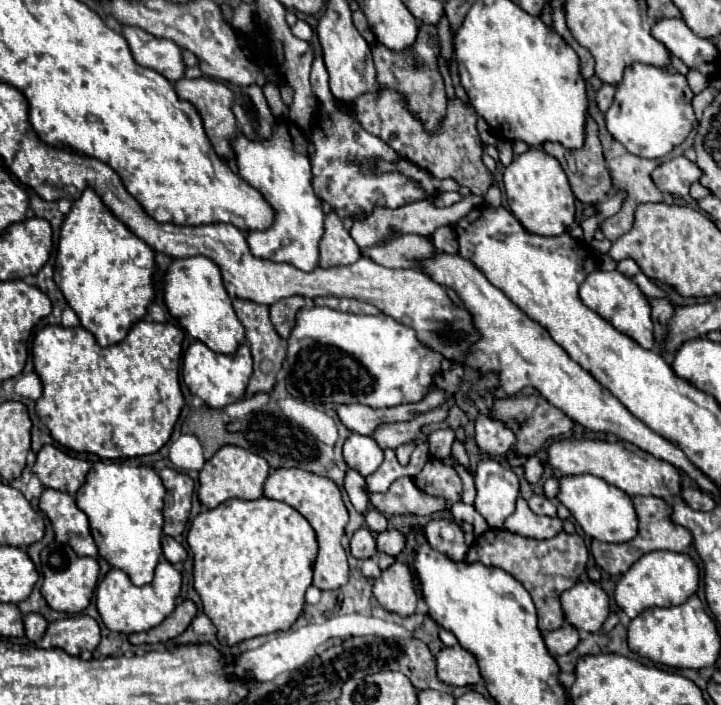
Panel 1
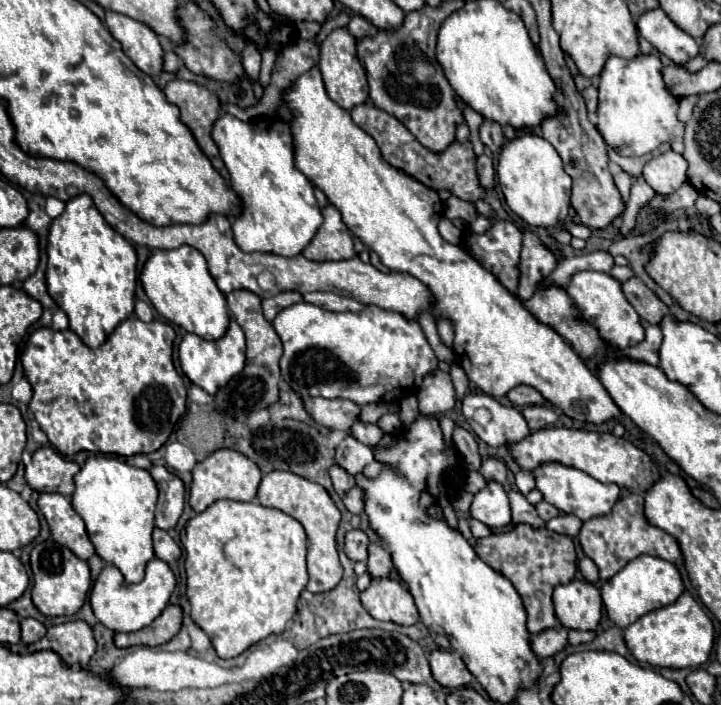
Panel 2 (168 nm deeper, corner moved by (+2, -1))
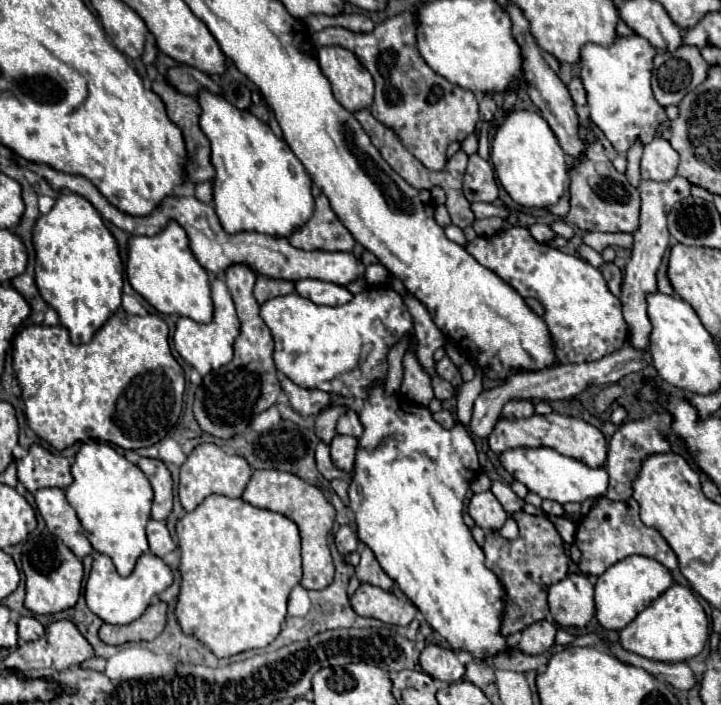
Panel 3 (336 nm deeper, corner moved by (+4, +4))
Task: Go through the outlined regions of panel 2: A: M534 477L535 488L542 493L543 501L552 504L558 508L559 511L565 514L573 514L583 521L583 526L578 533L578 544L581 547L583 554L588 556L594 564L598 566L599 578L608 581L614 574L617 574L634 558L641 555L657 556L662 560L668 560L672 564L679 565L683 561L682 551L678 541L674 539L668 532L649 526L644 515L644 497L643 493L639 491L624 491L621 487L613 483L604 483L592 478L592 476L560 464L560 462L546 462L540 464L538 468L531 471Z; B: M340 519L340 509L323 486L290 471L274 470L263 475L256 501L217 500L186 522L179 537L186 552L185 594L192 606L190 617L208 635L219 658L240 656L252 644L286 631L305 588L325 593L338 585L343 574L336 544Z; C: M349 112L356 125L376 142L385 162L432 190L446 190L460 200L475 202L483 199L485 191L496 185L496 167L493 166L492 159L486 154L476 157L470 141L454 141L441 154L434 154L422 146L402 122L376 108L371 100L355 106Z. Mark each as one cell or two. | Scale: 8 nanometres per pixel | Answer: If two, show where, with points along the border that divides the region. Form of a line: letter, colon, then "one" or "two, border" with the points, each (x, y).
A: two, border (622, 491), (607, 513), (589, 517), (583, 522)
B: two, border (255, 501), (291, 515), (303, 527), (306, 536), (308, 574), (305, 587)
C: two, border (477, 157), (475, 162), (476, 176), (479, 184), (485, 190)

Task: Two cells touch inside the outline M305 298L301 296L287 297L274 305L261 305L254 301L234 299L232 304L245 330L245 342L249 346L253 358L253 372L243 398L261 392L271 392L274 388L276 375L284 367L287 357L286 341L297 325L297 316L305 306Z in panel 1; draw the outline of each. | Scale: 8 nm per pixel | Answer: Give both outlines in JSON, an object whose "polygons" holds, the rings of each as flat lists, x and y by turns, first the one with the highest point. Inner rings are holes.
{"polygons":[[[294,296,270,305,270,321,274,324,278,336,283,340,289,340,294,326,297,325,298,313,305,306,304,301,304,297]],[[234,299,232,300,234,311,238,315,242,326,245,330,245,342,249,346,253,358,253,372,248,388,243,398,256,395,261,392,271,392,274,388,276,375,284,367,285,358,287,357,286,341,278,336,276,328,270,321,270,306,254,303,254,301]]]}

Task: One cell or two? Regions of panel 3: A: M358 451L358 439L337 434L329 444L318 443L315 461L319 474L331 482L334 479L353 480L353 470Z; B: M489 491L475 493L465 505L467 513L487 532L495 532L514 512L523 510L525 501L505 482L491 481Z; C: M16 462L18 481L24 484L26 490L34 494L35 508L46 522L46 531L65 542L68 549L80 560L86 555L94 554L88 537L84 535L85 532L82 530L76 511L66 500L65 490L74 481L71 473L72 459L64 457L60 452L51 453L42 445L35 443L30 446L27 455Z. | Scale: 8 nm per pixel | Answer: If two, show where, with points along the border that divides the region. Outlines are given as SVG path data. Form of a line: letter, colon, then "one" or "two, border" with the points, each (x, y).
A: two, border (329, 444), (329, 455), (333, 463), (346, 472), (352, 472)
B: two, border (489, 491), (500, 503), (509, 515)
C: two, border (64, 490), (51, 486), (38, 488), (34, 493)

